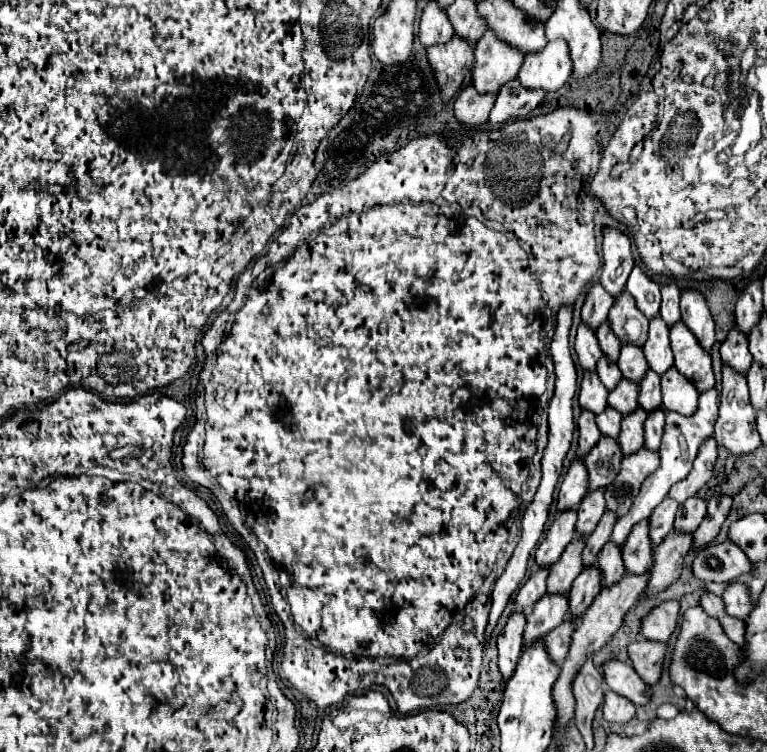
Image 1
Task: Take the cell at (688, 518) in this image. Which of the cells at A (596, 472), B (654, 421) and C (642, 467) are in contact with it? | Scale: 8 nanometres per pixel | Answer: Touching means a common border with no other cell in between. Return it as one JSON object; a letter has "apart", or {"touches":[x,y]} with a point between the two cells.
{"A":"apart","B":"apart","C":"apart"}

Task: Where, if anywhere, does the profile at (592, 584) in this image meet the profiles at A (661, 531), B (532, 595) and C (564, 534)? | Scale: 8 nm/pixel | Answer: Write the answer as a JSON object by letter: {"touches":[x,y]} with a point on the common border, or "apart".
{"A":"apart","B":"apart","C":"apart"}

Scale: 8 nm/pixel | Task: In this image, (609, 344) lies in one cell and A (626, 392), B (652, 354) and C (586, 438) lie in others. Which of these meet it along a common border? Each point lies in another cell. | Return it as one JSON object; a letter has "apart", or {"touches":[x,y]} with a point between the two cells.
{"A":"apart","B":"apart","C":"apart"}

